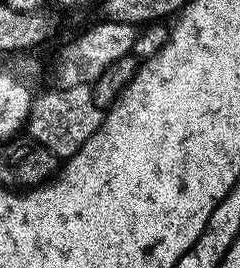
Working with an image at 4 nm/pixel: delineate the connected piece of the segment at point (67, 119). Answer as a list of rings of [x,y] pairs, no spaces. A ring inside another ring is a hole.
[[[55,86],[54,91],[35,94],[30,115],[26,118],[25,130],[30,131],[33,142],[44,145],[59,160],[65,161],[82,148],[84,141],[96,133],[102,124],[103,108],[96,105],[93,90],[85,87]]]

